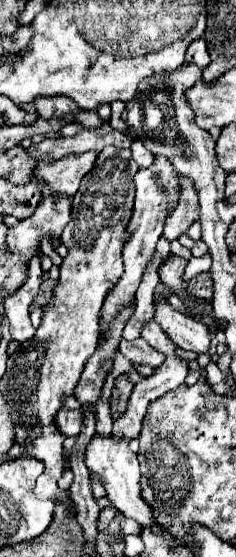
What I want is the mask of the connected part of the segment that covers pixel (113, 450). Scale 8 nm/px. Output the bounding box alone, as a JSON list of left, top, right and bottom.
[85,435,167,535]

